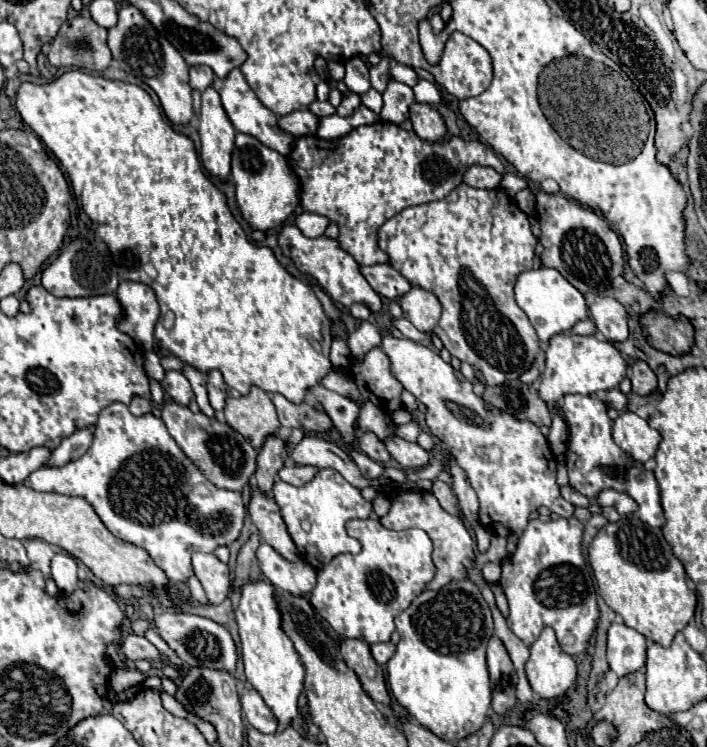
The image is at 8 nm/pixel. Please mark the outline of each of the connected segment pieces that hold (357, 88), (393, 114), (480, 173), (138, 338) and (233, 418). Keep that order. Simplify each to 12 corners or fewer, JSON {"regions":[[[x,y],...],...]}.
{"regions":[[[360,57],[348,59],[344,83],[352,93],[370,89],[368,67]],[[390,79],[381,119],[400,125],[415,102],[411,87]],[[472,165],[464,183],[478,189],[496,189],[502,175],[492,167]],[[122,281],[118,329],[144,351],[160,317],[154,291]],[[252,387],[228,397],[226,423],[254,449],[278,435],[270,395]]]}

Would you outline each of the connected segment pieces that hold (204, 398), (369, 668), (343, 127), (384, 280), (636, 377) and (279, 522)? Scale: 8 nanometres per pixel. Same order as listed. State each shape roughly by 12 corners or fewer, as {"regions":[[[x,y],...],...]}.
{"regions":[[[184,365],[200,411],[214,417],[206,395],[206,375]],[[362,639],[340,645],[374,703],[390,707],[382,667]],[[356,115],[320,117],[316,135],[344,137],[358,127]],[[388,263],[360,267],[370,287],[386,299],[410,291]],[[644,361],[628,369],[632,391],[650,395],[658,387],[654,371]],[[260,491],[250,517],[262,541],[288,561],[300,561],[276,501]]]}

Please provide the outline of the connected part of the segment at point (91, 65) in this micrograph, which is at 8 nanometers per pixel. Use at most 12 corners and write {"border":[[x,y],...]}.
{"border":[[78,15],[50,47],[54,67],[104,71],[108,29]]}

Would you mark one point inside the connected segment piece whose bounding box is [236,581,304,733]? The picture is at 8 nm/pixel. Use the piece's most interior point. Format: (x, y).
(272, 667)

